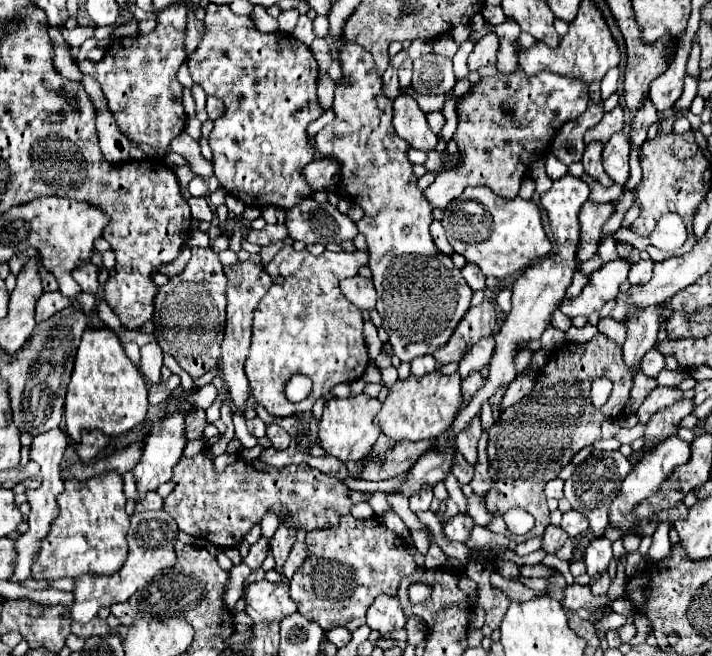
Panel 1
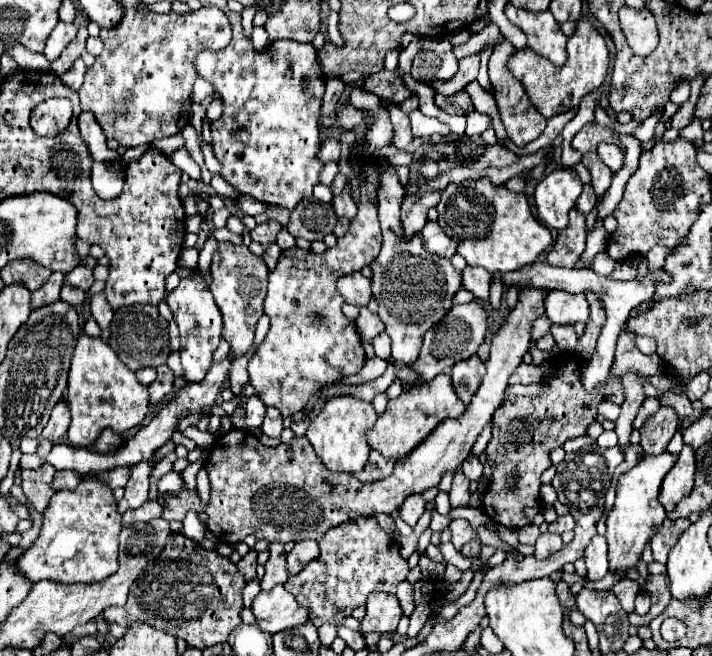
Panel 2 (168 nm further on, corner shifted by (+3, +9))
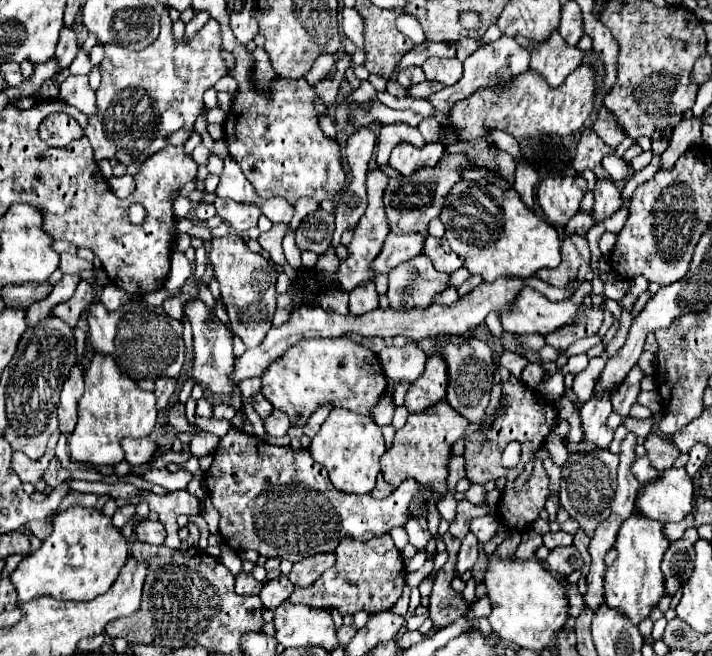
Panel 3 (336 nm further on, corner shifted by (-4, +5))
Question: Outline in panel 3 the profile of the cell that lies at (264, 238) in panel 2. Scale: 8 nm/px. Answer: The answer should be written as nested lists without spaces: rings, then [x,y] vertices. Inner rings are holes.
[[[274,224],[268,232],[262,232],[258,236],[258,242],[270,254],[272,262],[274,264],[282,264],[284,266],[284,272],[292,278],[296,274],[296,270],[286,264],[286,258],[284,258],[284,252],[282,252],[282,238],[284,238],[286,230],[288,230],[288,224]]]

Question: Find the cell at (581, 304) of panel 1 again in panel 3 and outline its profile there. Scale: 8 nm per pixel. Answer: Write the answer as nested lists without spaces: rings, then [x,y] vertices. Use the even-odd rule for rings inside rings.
[[[526,286],[512,304],[512,310],[502,314],[502,328],[518,334],[538,332],[546,336],[566,324],[576,324],[582,314],[582,304],[584,298],[580,296],[580,290],[562,302],[550,302],[534,288]]]

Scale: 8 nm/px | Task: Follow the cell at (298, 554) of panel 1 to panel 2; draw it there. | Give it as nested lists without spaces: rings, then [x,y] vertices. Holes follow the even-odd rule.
[[[305,540],[305,542],[297,542],[293,546],[293,550],[287,554],[287,572],[299,574],[313,558],[317,558],[319,554],[319,546],[313,540]]]

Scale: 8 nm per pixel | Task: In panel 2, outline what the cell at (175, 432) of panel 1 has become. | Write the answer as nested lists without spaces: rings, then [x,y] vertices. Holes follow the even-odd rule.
[[[141,462],[131,468],[131,478],[125,486],[125,496],[117,504],[117,510],[123,514],[129,508],[139,508],[149,494],[149,474],[153,470],[151,462]]]

